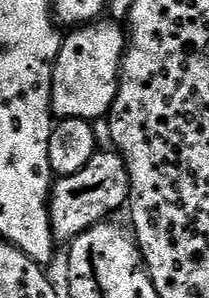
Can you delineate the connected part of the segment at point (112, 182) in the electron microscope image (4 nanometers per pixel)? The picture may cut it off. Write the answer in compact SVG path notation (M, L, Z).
M98 151L75 175L57 177L49 194L49 214L53 227L54 242L72 243L91 227L102 224L116 209L124 210L129 204L129 172L125 160L116 151Z

